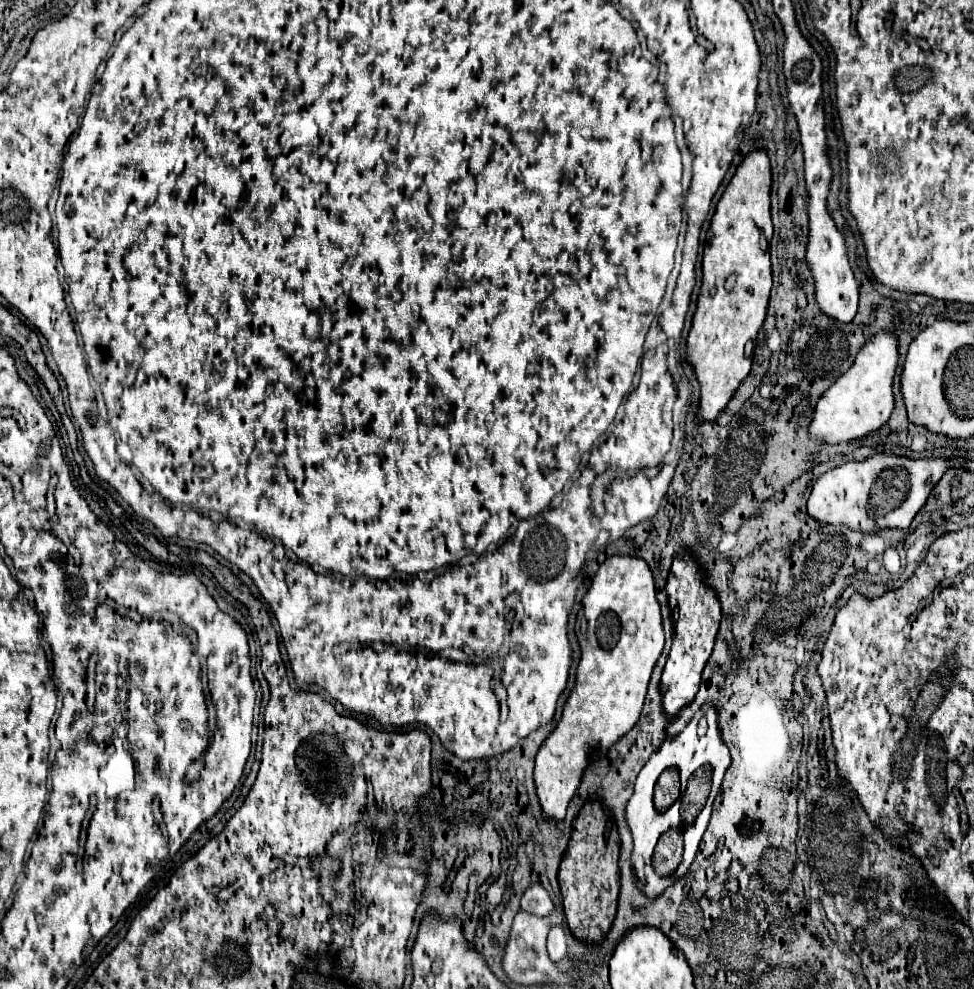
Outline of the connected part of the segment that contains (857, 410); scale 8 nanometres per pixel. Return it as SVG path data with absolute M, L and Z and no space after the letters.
M880 331L870 341L866 341L864 349L858 353L854 365L838 377L826 393L818 399L814 413L808 423L810 439L832 445L832 443L846 443L854 439L862 439L868 433L880 429L894 411L894 371L898 361L898 339L888 331Z

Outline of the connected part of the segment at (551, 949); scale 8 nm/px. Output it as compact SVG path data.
M554 927L546 941L547 952L552 961L560 961L566 957L566 937L568 933L562 927Z

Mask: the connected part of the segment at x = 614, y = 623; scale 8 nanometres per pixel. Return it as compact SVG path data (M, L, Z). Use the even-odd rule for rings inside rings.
M630 555L608 557L582 599L574 631L580 643L576 683L566 699L562 719L538 751L534 767L544 821L564 821L566 807L578 791L588 763L606 753L640 717L650 673L664 647L660 603L646 561ZM580 617L588 623L586 633L580 631Z

